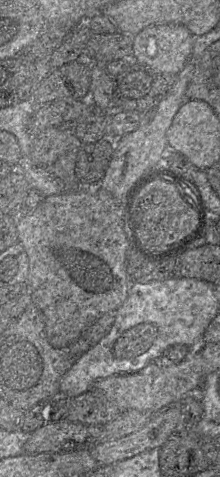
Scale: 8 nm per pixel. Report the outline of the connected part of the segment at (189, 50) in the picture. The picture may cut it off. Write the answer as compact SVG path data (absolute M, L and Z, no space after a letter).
M177 23L155 24L133 37L133 56L137 63L162 73L179 74L193 58L197 37Z

